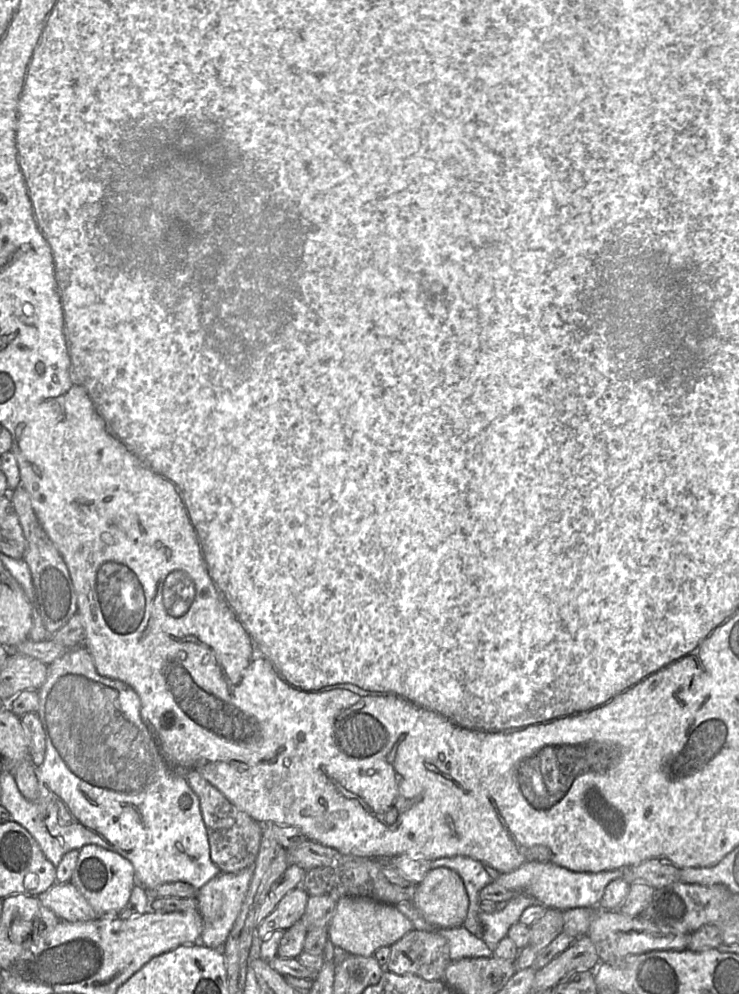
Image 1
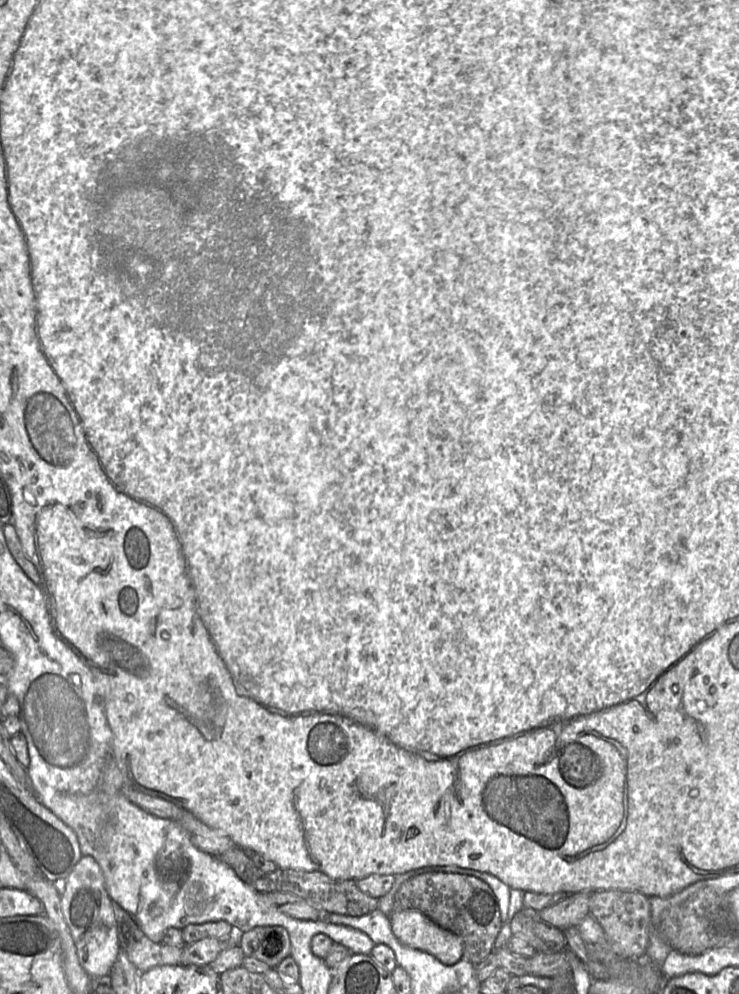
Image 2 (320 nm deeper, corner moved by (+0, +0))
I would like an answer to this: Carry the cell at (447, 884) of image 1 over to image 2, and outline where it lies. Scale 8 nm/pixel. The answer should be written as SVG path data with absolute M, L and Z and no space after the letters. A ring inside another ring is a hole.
M393 912L389 921L393 934L403 945L429 953L445 965L453 965L461 959L462 939L441 928L421 912Z

